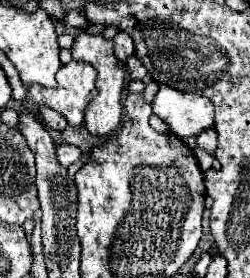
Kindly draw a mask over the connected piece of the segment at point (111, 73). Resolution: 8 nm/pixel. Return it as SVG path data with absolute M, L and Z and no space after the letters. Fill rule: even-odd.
M79 34L75 38L75 44L71 48L73 58L79 62L89 62L95 70L97 70L97 90L99 94L95 96L95 100L91 100L91 104L85 110L85 128L89 130L91 136L99 136L99 138L107 138L111 136L121 122L121 114L123 114L123 104L121 104L121 96L125 90L125 72L127 66L115 58L113 54L113 42L105 40L101 34Z

